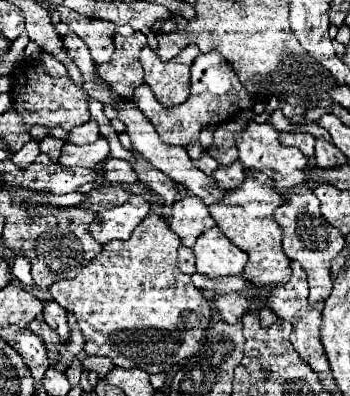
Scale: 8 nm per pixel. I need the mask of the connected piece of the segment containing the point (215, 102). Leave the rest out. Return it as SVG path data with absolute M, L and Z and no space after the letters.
M211 51L211 53L201 53L193 61L193 65L191 65L191 93L185 103L167 109L155 101L155 97L147 85L141 85L139 89L135 89L133 103L153 123L155 131L161 135L161 139L167 145L179 145L187 151L187 155L191 159L199 159L203 153L203 147L199 143L201 129L205 129L209 125L219 125L225 119L231 119L233 109L235 109L235 113L239 113L241 109L249 109L255 101L243 89L243 85L239 83L237 75L231 69L231 65L227 65L219 53Z

